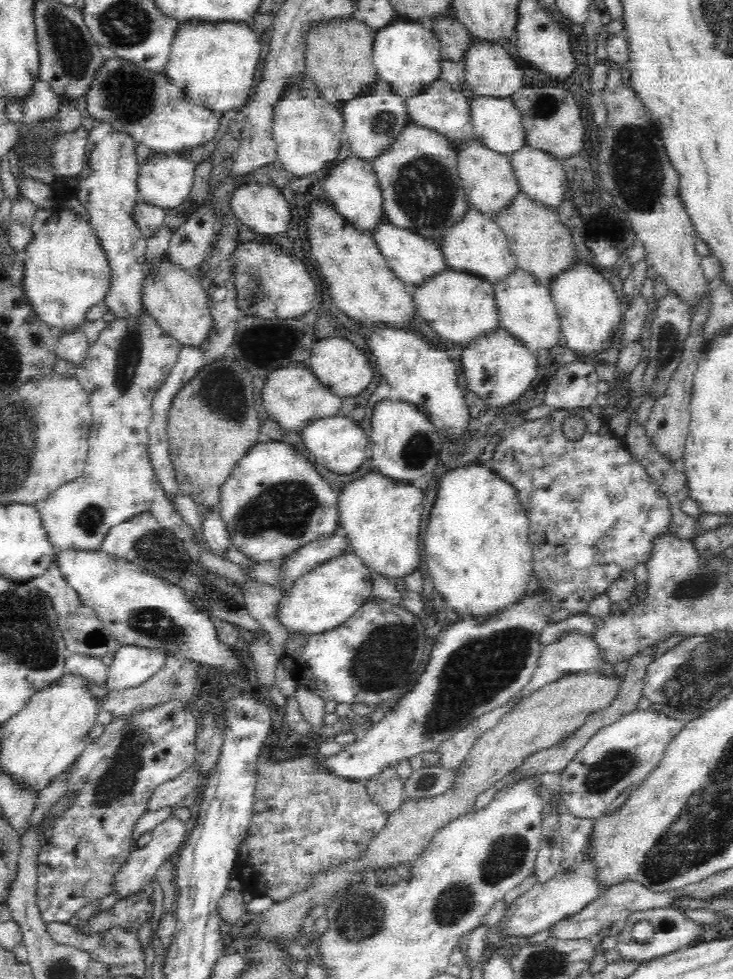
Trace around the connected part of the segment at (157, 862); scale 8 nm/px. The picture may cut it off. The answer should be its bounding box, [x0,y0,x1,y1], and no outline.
[113,815,188,899]

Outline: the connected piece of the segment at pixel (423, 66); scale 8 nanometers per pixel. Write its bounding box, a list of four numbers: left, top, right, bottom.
[372,21,443,100]

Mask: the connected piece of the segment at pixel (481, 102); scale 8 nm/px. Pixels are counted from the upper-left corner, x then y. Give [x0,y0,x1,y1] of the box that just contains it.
[470,95,527,158]

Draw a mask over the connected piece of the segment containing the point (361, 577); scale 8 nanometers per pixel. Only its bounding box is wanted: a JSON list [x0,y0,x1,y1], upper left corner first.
[278,552,372,635]

